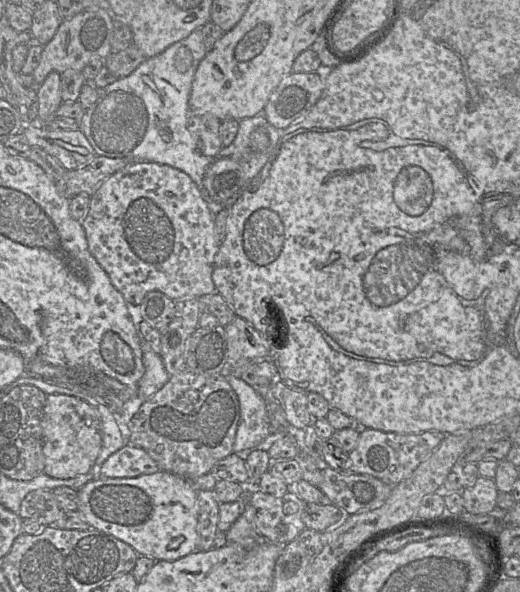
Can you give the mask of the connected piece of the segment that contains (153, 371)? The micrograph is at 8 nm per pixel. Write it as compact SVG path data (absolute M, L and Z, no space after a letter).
M141 335L140 340L145 372L139 381L137 396L123 399L125 414L137 412L141 405L161 389L171 377L165 369L160 354L154 352Z

